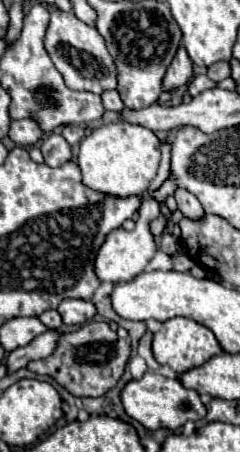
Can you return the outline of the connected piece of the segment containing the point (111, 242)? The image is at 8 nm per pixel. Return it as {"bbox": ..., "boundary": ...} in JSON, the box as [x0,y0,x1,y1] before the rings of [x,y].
{"bbox":[96,143,170,283],"boundary":[[[164,143],[162,145],[162,161],[160,161],[160,169],[158,169],[158,175],[154,177],[154,181],[150,183],[148,191],[142,195],[142,205],[138,209],[140,217],[136,221],[136,227],[132,231],[126,231],[126,229],[116,229],[112,231],[108,237],[106,237],[106,243],[100,247],[98,251],[98,259],[96,259],[96,271],[98,271],[98,277],[100,281],[108,281],[108,283],[122,283],[122,281],[130,281],[134,279],[138,273],[142,273],[146,269],[146,265],[150,263],[150,259],[154,257],[154,253],[158,251],[156,247],[156,241],[154,241],[154,235],[150,233],[150,221],[154,217],[160,215],[160,205],[158,201],[154,199],[154,191],[158,191],[164,181],[168,179],[168,173],[170,173],[170,145]]]}

